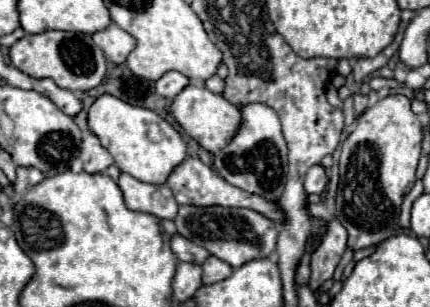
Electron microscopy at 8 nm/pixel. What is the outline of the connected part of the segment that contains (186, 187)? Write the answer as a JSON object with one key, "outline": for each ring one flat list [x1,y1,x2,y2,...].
{"outline":[[187,156,171,174,167,180,167,186,171,188,175,200,179,204,191,204,191,206,227,206,227,208,251,208,257,210,265,216,269,216,271,220,283,220,283,212,279,210,277,204,269,204,267,200,263,200,257,194,245,192,241,188,231,186,227,180,223,180,219,174,215,174,207,164,203,164,199,158,191,158]]}

